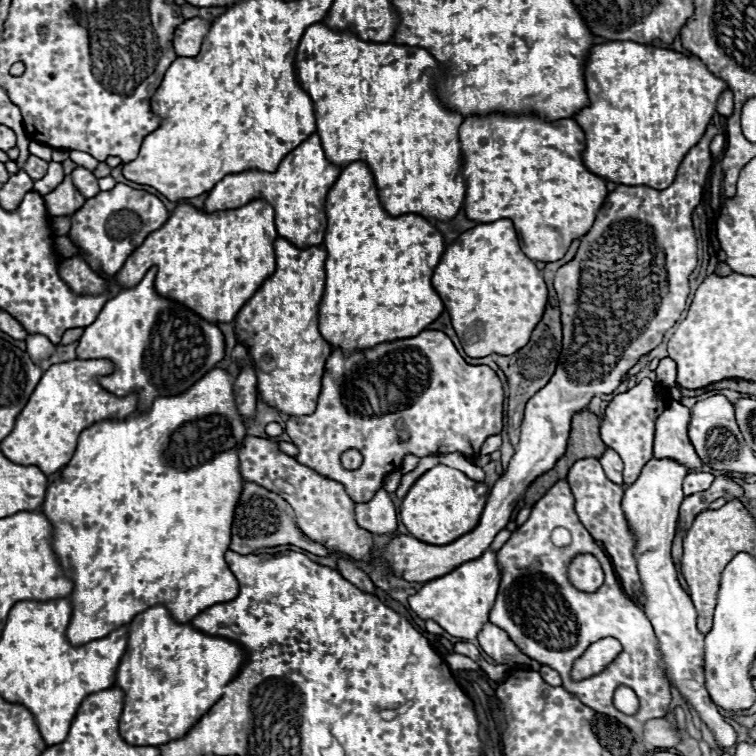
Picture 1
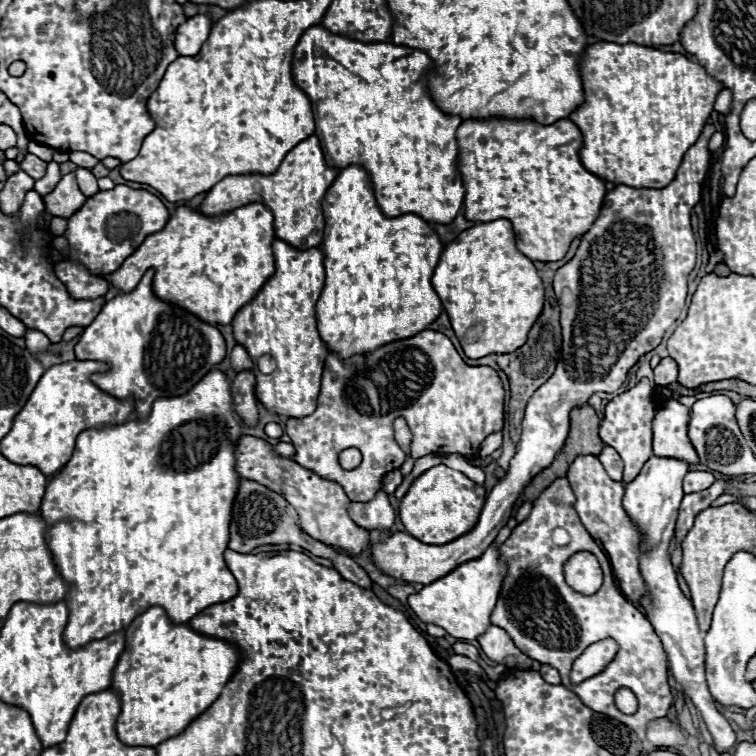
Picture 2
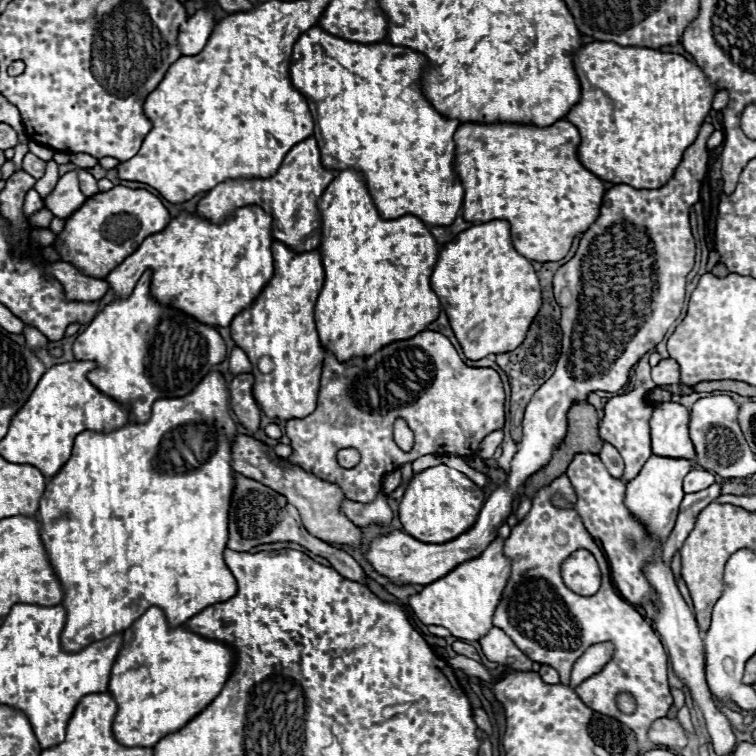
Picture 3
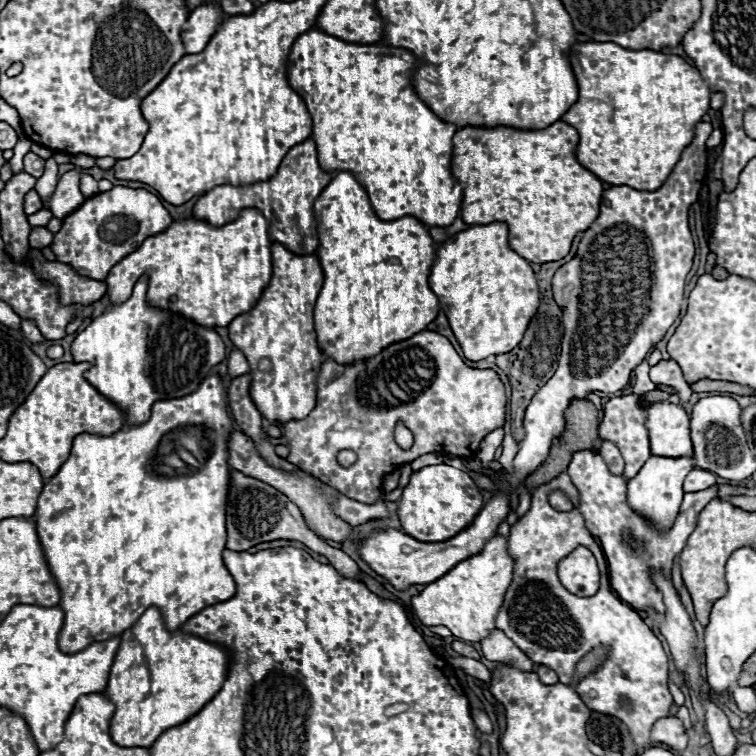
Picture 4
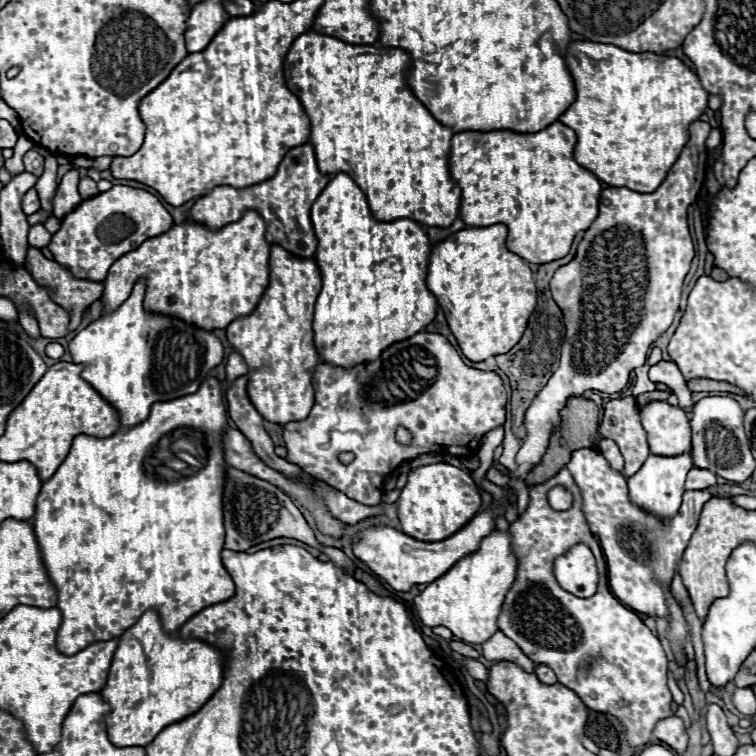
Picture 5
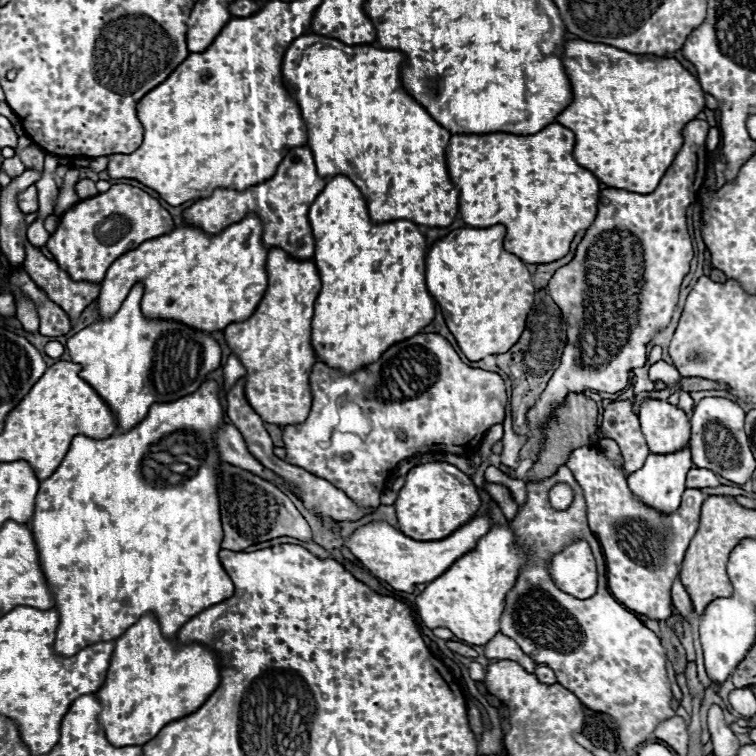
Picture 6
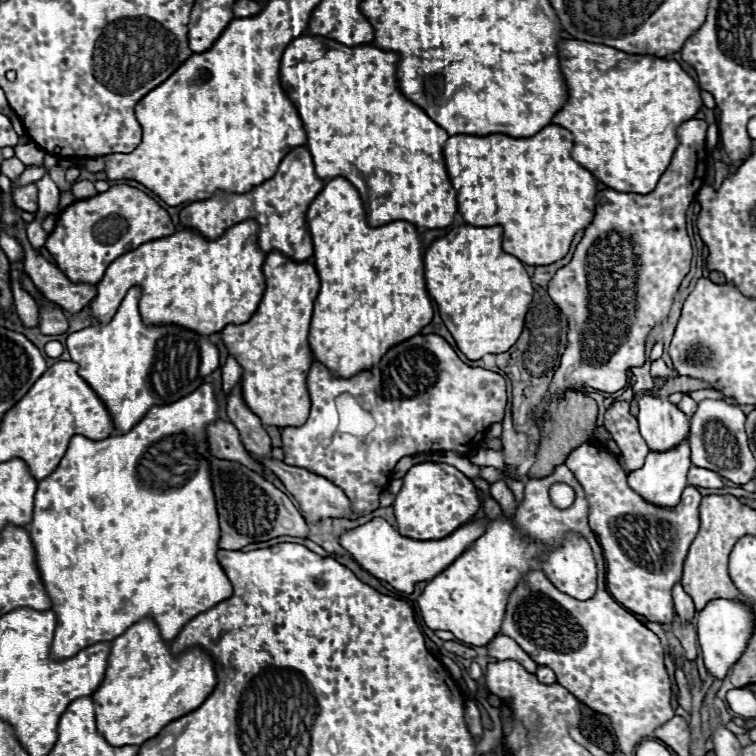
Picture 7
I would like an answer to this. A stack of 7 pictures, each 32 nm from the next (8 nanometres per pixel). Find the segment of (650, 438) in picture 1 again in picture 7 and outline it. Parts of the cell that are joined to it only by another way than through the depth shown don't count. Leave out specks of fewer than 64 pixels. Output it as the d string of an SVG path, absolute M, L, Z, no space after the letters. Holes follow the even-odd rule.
M614 402L604 414L604 428L612 434L614 442L622 450L626 472L638 470L644 464L650 448L638 432L638 420L630 414L628 402Z

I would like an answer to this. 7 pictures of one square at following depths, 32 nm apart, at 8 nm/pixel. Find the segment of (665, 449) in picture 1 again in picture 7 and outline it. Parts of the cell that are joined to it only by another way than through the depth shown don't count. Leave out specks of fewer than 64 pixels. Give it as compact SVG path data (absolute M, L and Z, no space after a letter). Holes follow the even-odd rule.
M644 394L638 398L638 408L638 428L650 450L670 450L688 436L690 420L668 398Z

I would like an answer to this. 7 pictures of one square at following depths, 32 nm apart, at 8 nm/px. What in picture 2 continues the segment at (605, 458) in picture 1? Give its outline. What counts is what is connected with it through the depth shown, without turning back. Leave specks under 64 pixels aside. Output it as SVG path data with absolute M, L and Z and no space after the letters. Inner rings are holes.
M604 446L602 448L602 452L600 452L600 456L598 456L600 460L602 460L602 464L604 464L604 468L606 468L606 472L610 474L610 478L612 480L622 480L622 468L624 468L624 464L622 464L622 458L618 456L618 452L612 448L612 446Z

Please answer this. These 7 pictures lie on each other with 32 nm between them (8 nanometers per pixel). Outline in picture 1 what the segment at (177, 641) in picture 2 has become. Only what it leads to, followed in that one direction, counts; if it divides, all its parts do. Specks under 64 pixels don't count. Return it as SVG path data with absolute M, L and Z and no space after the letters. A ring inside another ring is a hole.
M160 604L138 614L128 626L128 646L114 682L124 692L124 710L118 720L122 740L134 746L160 746L182 738L220 700L224 686L242 664L244 650L238 644L174 622Z

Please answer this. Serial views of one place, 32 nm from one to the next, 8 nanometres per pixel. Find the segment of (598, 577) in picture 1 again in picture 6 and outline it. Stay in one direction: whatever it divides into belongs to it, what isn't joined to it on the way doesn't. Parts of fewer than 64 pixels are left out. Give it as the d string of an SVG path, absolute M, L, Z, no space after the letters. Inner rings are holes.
M574 540L554 554L548 572L554 584L574 598L586 600L596 592L596 562L584 540Z

